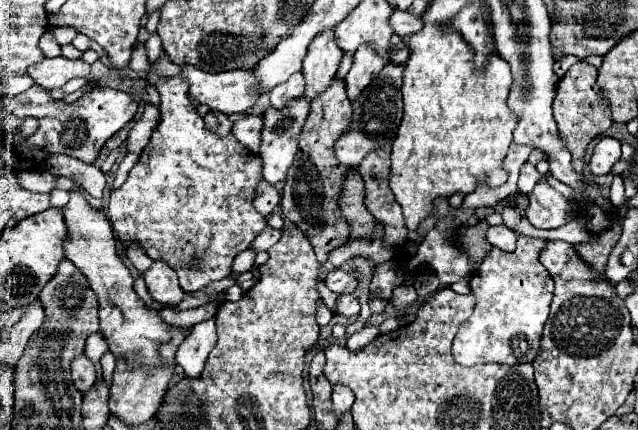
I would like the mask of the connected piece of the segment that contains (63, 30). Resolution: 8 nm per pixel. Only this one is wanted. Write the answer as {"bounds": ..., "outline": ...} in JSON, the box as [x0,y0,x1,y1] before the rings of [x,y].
{"bounds":[55,27,77,45],"outline":[[[57,27],[57,29],[55,29],[55,39],[57,39],[59,45],[71,43],[75,35],[77,35],[77,29],[71,29],[71,27]]]}

